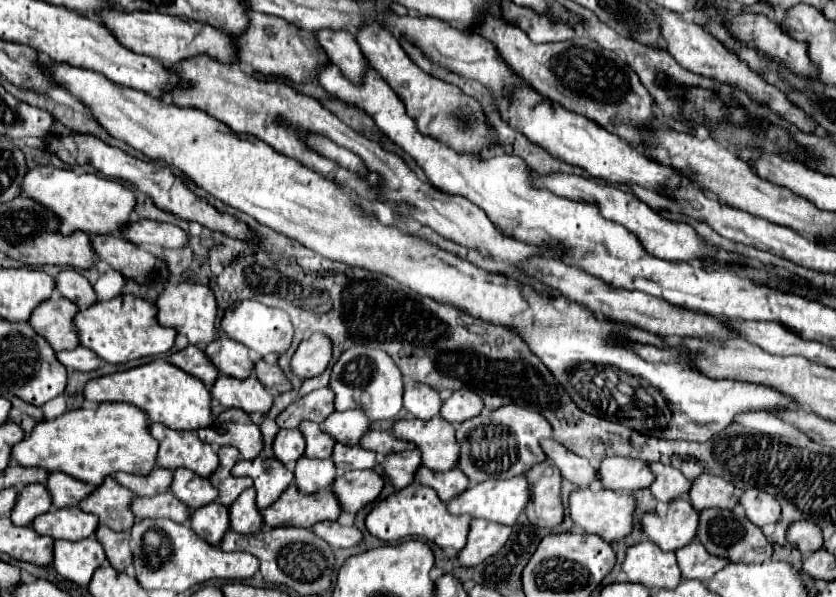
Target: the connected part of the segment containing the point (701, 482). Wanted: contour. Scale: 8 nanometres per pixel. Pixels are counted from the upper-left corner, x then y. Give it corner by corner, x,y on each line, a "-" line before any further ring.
713,475
697,477
693,481
689,497
697,511
703,511
707,507
719,507
719,509
731,511
739,503
739,499
735,495
735,485
731,481
725,481
721,477
713,477

